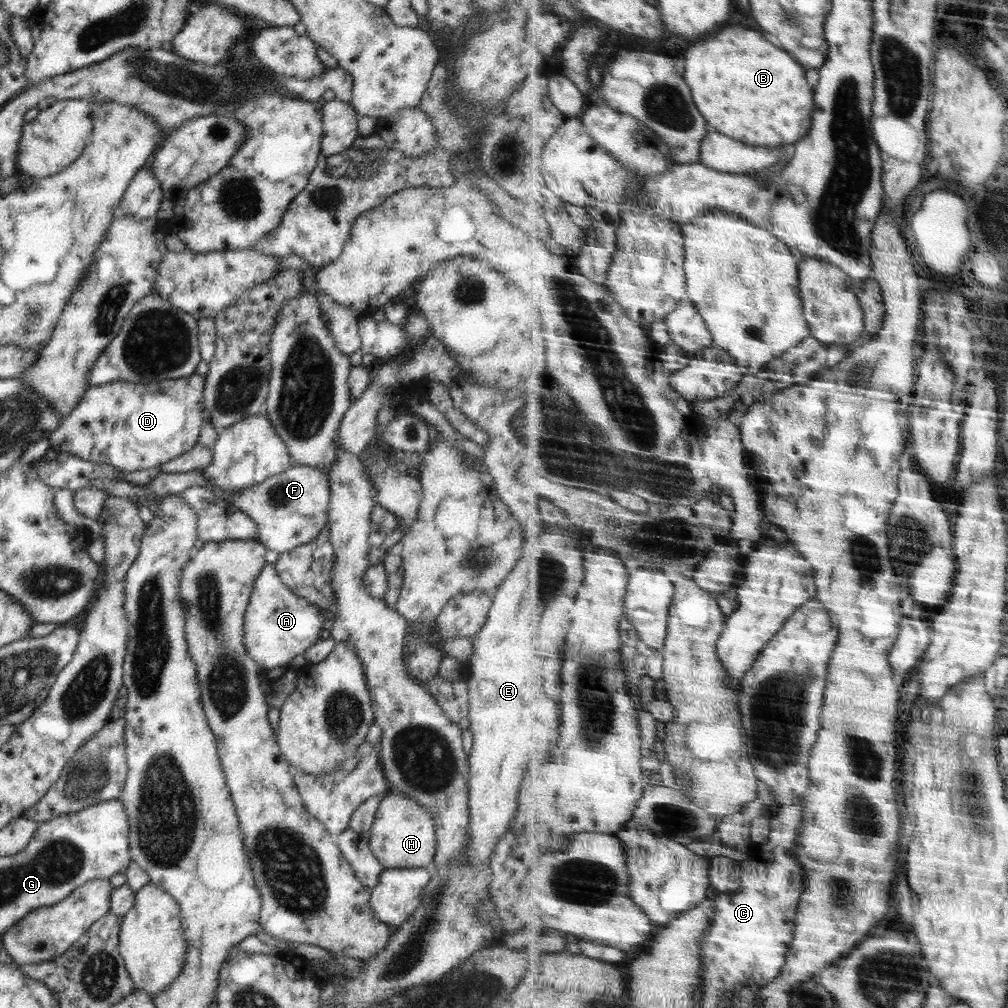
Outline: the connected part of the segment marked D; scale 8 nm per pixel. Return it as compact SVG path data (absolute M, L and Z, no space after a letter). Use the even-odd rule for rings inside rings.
M197 372L187 377L166 379L158 383L118 380L89 386L76 408L51 432L49 442L58 452L72 452L82 460L111 464L125 473L154 468L184 454L197 444L200 425L206 418L204 387L205 377Z

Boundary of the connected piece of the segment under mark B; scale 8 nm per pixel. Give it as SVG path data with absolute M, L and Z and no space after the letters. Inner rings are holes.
M734 26L734 28L722 28L720 30L722 32L716 32L716 36L708 38L708 40L704 40L706 37L701 37L700 44L691 46L689 49L690 52L688 52L688 56L685 56L686 59L684 60L684 64L686 65L684 72L686 82L688 82L688 85L693 90L694 99L695 101L698 100L698 109L706 116L706 120L710 120L710 124L714 124L720 132L726 132L728 136L734 136L736 140L752 146L770 146L772 148L782 146L782 144L792 144L794 146L805 140L813 129L814 113L817 105L815 91L812 90L812 86L808 82L804 65L798 62L793 53L788 52L786 49L780 49L764 38L763 34L756 32L758 30L756 28L752 30L752 28L744 28L744 26Z

